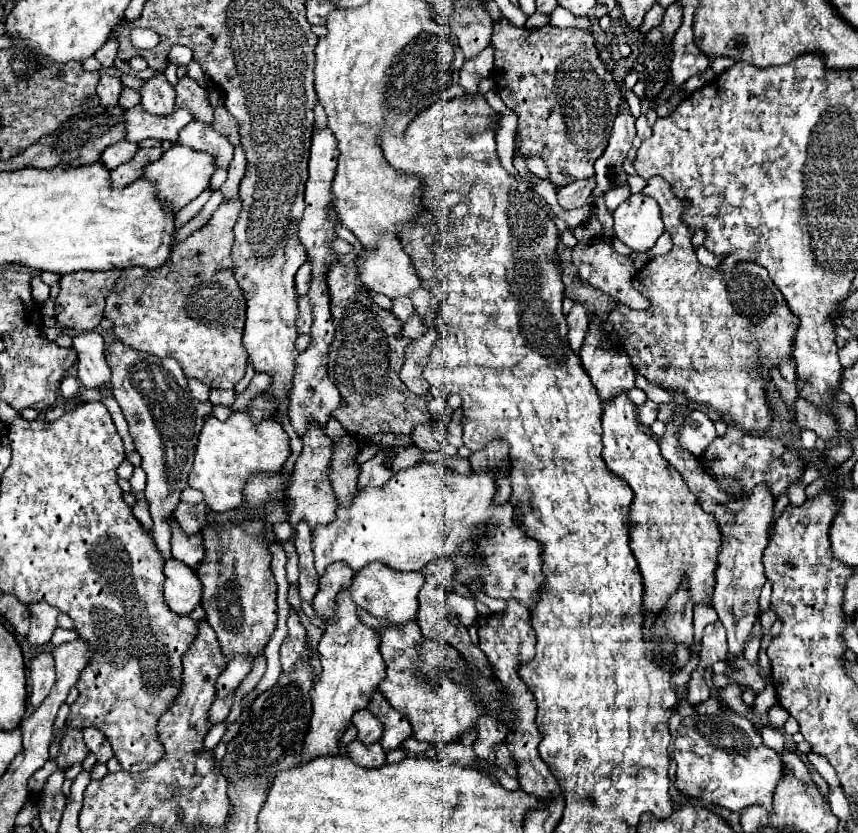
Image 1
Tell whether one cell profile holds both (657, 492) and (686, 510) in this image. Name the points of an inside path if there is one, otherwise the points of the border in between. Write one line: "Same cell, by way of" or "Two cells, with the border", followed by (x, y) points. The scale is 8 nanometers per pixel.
Same cell, by way of (668, 506)

